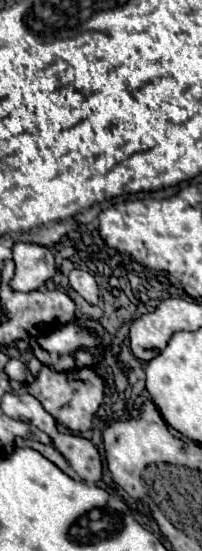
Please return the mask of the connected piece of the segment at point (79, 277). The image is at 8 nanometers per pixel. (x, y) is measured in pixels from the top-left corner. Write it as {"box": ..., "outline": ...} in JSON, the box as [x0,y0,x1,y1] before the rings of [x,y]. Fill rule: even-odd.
{"box":[70,270,98,304],"outline":[[[72,270],[70,272],[70,286],[86,298],[86,302],[90,304],[98,304],[98,284],[94,280],[92,274],[84,272],[84,270]]]}

